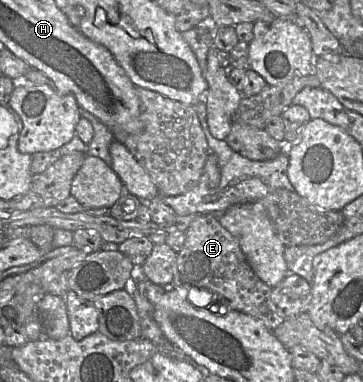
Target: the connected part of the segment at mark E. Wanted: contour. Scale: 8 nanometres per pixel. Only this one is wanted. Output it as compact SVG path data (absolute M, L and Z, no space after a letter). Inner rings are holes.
M213 214L196 215L189 225L185 232L183 248L177 253L175 276L170 287L187 288L187 299L189 291L194 287L208 290L225 301L231 309L244 312L263 321L271 331L274 331L285 320L272 301L272 288L257 277L243 254L237 239L220 224L218 217Z

